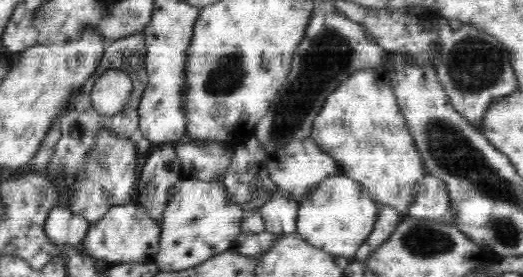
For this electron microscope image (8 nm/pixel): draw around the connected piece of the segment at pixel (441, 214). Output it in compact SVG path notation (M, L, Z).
M427 174L421 178L415 200L413 204L409 204L404 216L435 219L451 225L455 220L455 213L449 201L447 185L433 175Z

